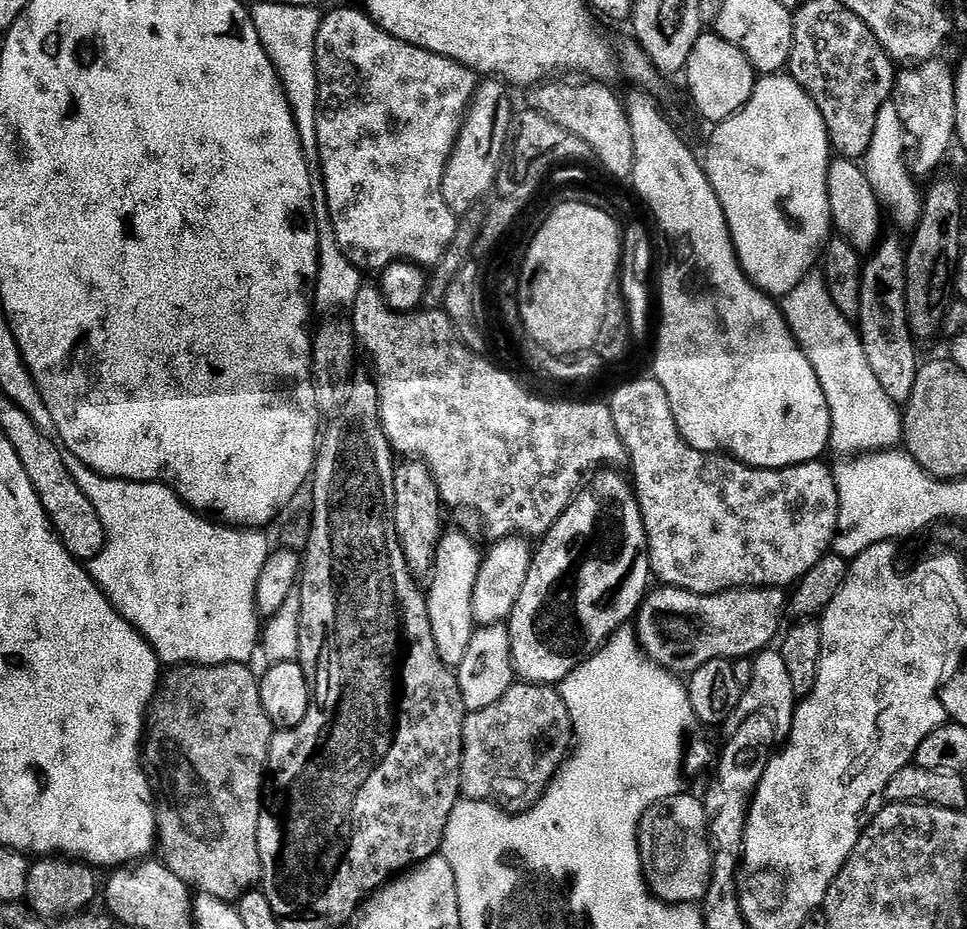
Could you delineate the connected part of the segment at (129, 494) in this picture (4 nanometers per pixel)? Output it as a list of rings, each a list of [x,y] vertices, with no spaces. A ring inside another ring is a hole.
[[[73,455],[67,457],[66,463],[82,494],[86,494],[94,510],[98,510],[104,527],[104,549],[98,558],[87,561],[88,574],[116,608],[117,615],[135,628],[152,648],[161,665],[248,664],[251,656],[257,654],[262,636],[256,610],[256,587],[258,574],[262,574],[270,551],[263,531],[241,530],[213,522],[193,512],[164,484],[109,480]]]

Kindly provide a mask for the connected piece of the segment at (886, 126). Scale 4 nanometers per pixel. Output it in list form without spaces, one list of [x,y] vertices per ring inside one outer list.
[[[895,103],[884,104],[878,114],[878,126],[874,126],[874,142],[870,142],[866,157],[868,181],[880,197],[880,203],[886,209],[887,215],[888,212],[892,215],[893,222],[912,230],[920,221],[922,204],[918,199],[918,192],[916,196],[916,188],[912,185],[913,177],[906,160],[904,164],[904,140],[906,141],[906,133],[900,124]]]

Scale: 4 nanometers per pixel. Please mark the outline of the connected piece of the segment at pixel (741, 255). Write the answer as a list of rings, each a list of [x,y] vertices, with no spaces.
[[[768,74],[763,78],[757,79],[754,94],[750,98],[750,102],[746,102],[746,106],[742,111],[734,114],[726,122],[715,125],[711,131],[712,137],[708,140],[708,153],[702,156],[704,173],[708,176],[710,186],[716,192],[718,202],[722,206],[722,210],[726,216],[728,230],[732,235],[732,242],[736,247],[736,256],[740,260],[740,266],[752,284],[761,292],[772,298],[782,298],[787,292],[794,290],[794,286],[798,286],[798,282],[802,282],[805,276],[809,275],[815,269],[812,268],[815,264],[817,267],[818,261],[821,259],[824,251],[824,245],[828,243],[834,232],[832,215],[830,214],[830,200],[828,198],[830,145],[824,119],[818,108],[814,106],[814,102],[797,86],[791,75]]]

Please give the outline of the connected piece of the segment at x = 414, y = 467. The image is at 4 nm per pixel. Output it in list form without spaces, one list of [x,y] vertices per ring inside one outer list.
[[[410,462],[406,468],[400,468],[394,472],[394,503],[392,509],[392,525],[396,527],[396,536],[400,540],[400,549],[404,552],[404,561],[408,564],[409,573],[418,578],[422,575],[431,573],[436,567],[436,551],[440,545],[440,537],[445,535],[444,520],[440,517],[442,513],[442,501],[440,491],[436,486],[431,472],[419,462]]]

